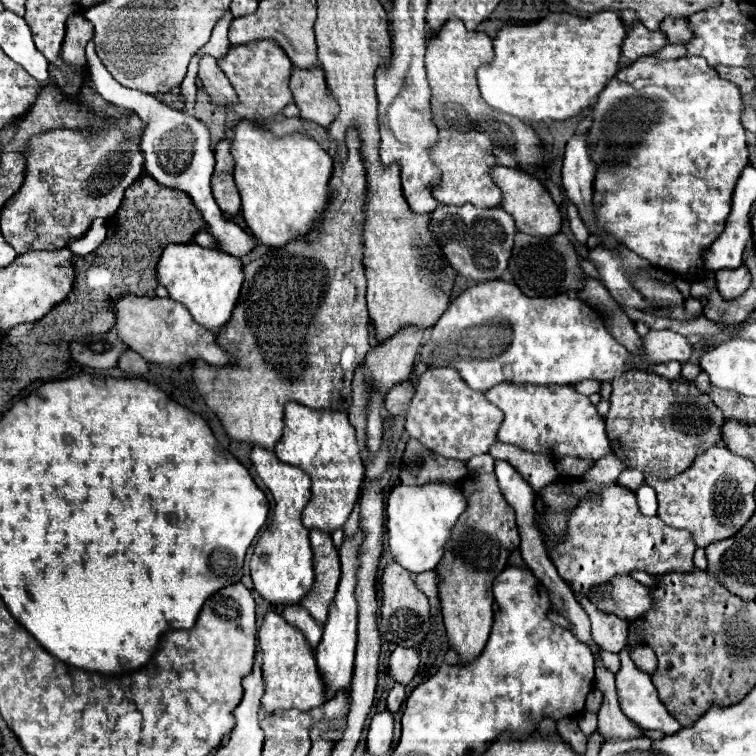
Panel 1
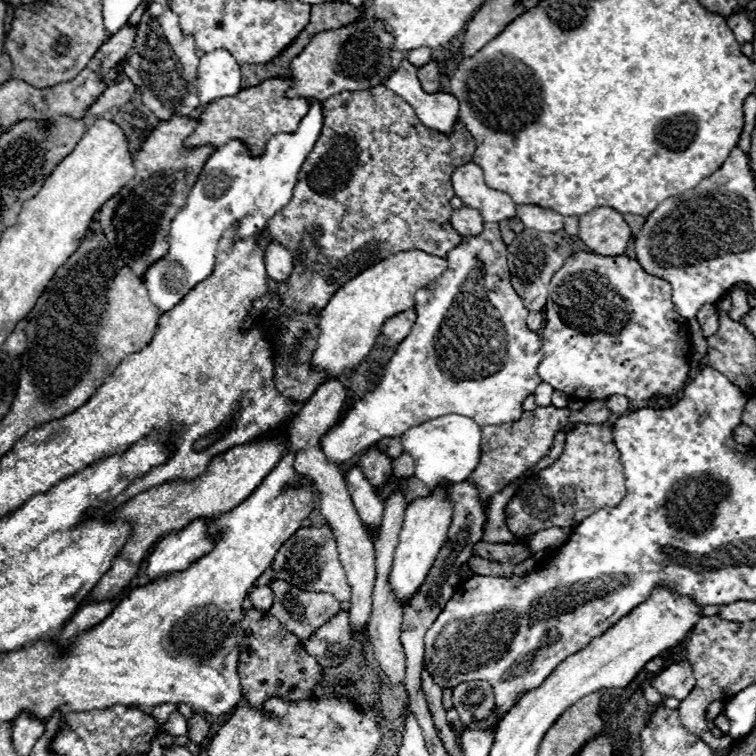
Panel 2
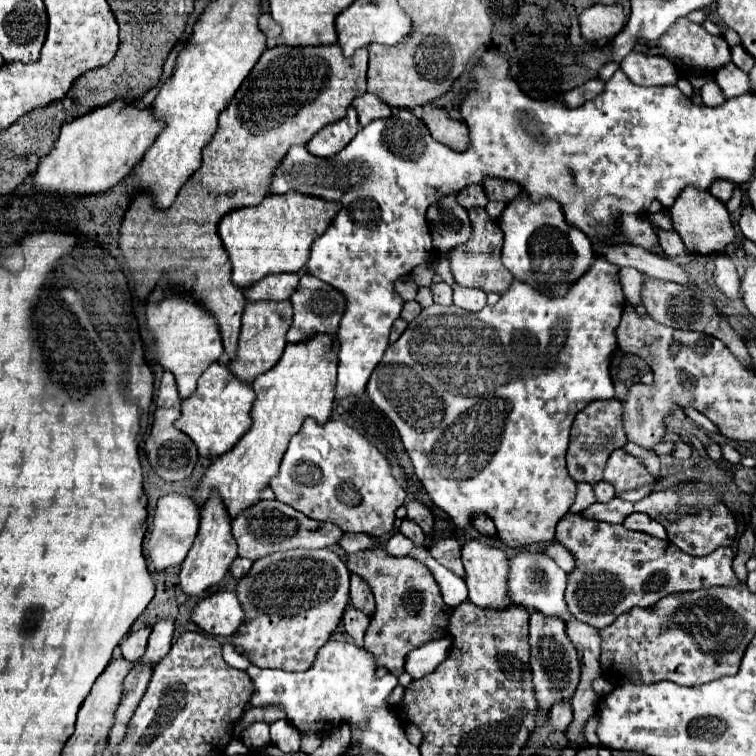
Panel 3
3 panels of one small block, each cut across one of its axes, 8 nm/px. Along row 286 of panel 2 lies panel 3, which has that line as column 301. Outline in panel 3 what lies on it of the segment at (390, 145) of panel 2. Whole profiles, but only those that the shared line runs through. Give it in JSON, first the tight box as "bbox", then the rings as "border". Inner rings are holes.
{"bbox":[286,274,346,342],"border":[[[304,274],[300,278],[300,290],[296,290],[290,300],[294,306],[294,322],[286,334],[288,342],[304,342],[310,336],[316,336],[318,332],[336,334],[340,318],[342,318],[344,308],[346,308],[346,302],[344,302],[344,296],[338,290],[334,290],[330,284],[318,280],[310,274]]]}

